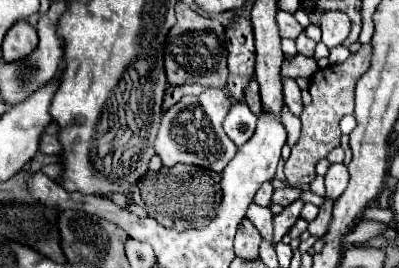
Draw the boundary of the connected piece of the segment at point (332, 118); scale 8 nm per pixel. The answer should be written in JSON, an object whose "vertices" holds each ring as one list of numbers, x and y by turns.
{"vertices":[[362,45,362,49,356,55,350,55,344,63,340,65,328,65,326,69,320,69,312,79,310,79,310,95,312,103,304,107,302,111,302,135,300,141,292,147,292,155,288,157,284,165,286,181,290,185,300,185,300,183,310,183,314,181,314,165,324,159,334,147,340,145,340,127,338,121,354,112,354,91,356,81,366,73,370,67,370,57,372,57,372,47]]}

